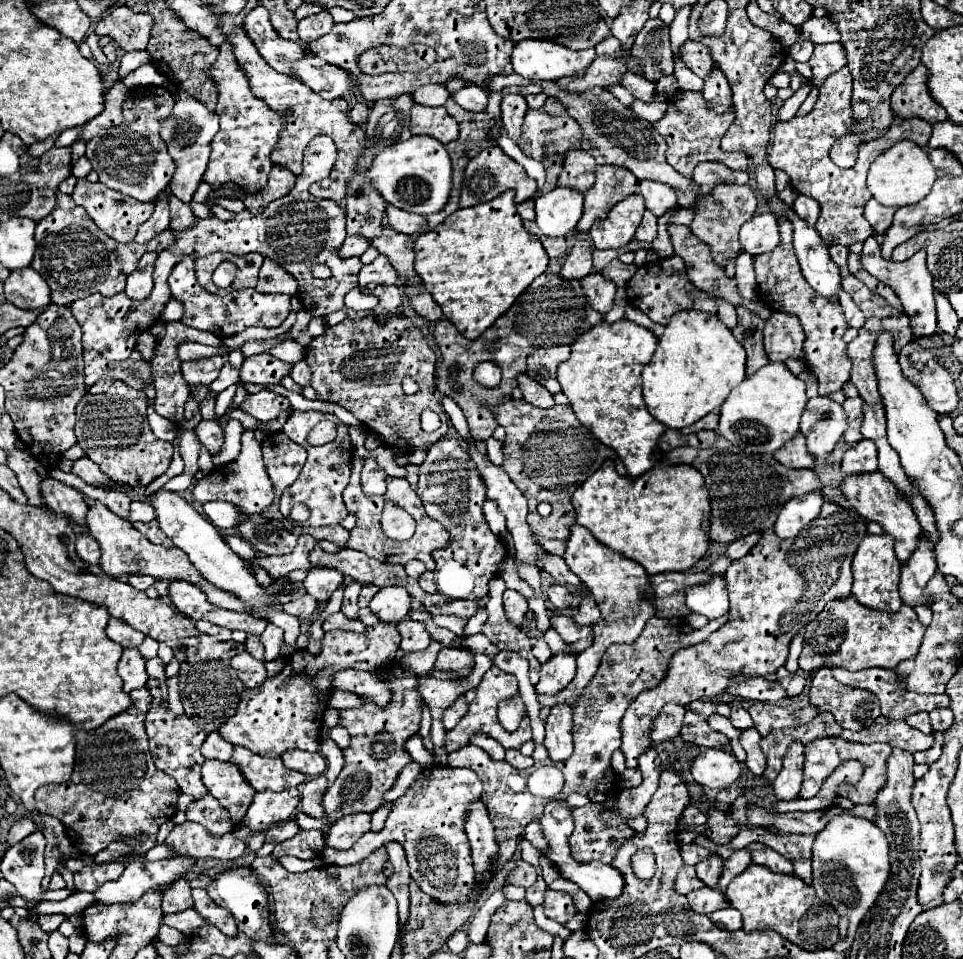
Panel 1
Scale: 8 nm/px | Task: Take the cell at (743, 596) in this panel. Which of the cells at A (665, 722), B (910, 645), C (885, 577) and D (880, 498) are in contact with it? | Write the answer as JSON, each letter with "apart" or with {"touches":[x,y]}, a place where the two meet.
{"A":{"touches":[658,715]},"B":{"touches":[823,608]},"C":{"touches":[851,563]},"D":{"touches":[860,514]}}

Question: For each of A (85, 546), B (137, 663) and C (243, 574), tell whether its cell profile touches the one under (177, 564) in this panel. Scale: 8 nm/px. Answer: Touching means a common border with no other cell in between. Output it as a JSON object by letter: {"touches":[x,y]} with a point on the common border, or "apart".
{"A":{"touches":[97,545]},"B":"apart","C":{"touches":[212,582]}}

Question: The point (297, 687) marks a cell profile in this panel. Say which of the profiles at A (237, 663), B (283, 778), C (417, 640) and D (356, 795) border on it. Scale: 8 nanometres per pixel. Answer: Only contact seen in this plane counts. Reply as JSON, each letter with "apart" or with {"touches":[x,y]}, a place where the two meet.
{"A":{"touches":[257,686]},"B":{"touches":[256,753]},"C":{"touches":[400,634]},"D":{"touches":[385,665]}}

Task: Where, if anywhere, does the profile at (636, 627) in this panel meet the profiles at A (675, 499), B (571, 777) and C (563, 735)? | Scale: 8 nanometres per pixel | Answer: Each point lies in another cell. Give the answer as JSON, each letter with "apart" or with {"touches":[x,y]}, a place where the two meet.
{"A":{"touches":[611,548]},"B":{"touches":[604,653]},"C":{"touches":[562,703]}}

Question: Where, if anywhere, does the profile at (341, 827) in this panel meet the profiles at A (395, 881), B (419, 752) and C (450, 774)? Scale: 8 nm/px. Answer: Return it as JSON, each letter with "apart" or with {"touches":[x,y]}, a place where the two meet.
{"A":"apart","B":"apart","C":{"touches":[351,846]}}

